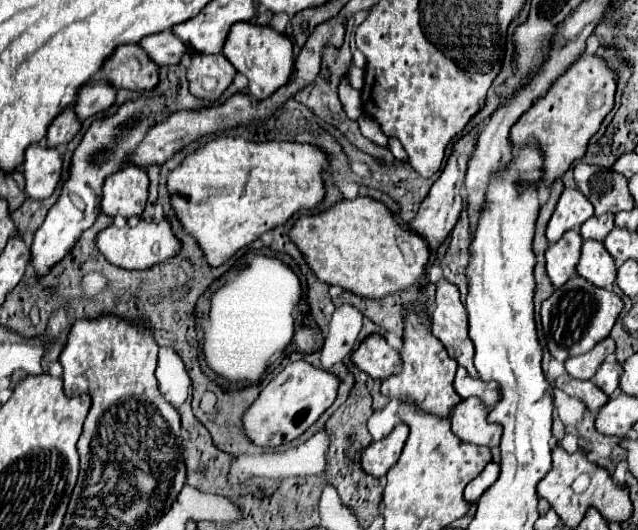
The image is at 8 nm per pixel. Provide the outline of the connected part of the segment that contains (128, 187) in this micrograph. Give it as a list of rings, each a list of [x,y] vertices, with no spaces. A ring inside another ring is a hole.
[[[128,164],[108,176],[102,188],[102,212],[110,216],[140,216],[148,200],[148,174],[144,168]]]

